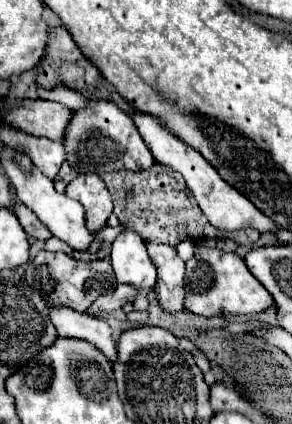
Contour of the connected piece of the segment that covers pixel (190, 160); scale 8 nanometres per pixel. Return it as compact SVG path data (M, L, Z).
M134 110L132 120L134 120L140 136L144 138L146 146L150 148L154 160L162 162L164 166L168 166L168 168L172 168L172 170L176 170L176 172L180 172L184 176L188 190L192 192L198 206L202 208L202 212L206 214L208 222L214 228L218 228L218 230L256 228L258 232L276 232L276 224L272 224L272 220L268 220L268 216L264 216L248 198L244 198L240 192L236 192L236 188L226 184L218 176L218 172L212 168L212 164L198 150L194 150L192 146L182 142L178 136L174 136L158 118Z

